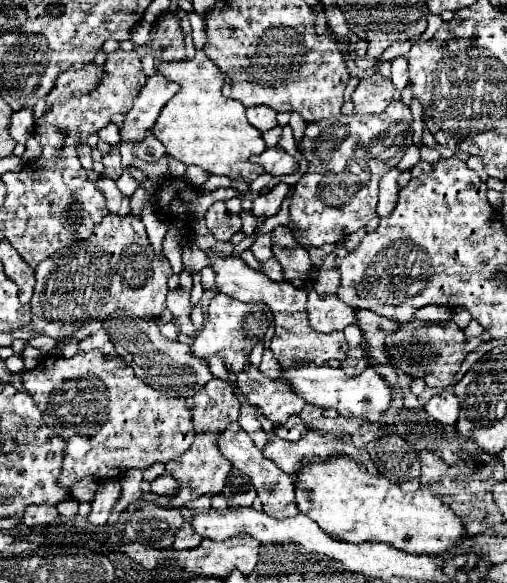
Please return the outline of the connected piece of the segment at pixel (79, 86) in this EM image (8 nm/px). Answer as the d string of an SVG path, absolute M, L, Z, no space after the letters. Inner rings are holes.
M93 63L83 65L81 71L69 69L67 73L61 73L61 77L57 77L49 97L45 97L45 111L49 111L49 105L53 105L53 101L57 101L57 97L65 97L65 93L91 93L95 89L95 83L101 79L103 69L95 67Z

